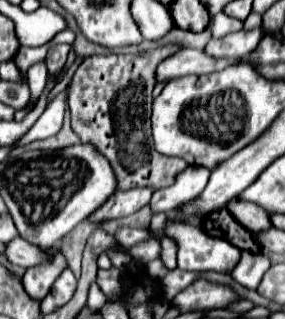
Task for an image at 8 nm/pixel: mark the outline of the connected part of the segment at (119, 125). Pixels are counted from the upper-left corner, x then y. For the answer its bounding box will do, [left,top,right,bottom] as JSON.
[69,44,187,190]

